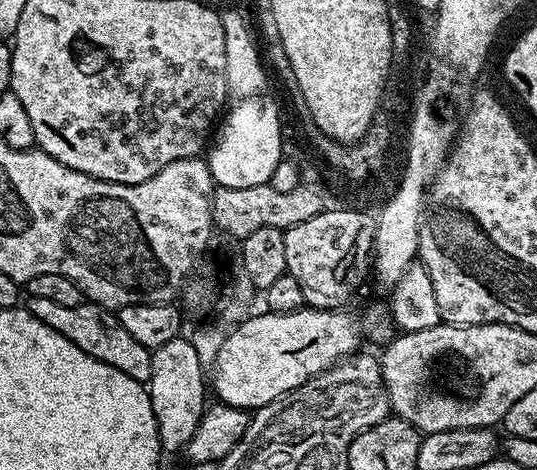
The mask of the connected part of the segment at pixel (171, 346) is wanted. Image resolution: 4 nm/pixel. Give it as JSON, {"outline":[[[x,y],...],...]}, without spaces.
{"outline":[[[178,337],[174,341],[166,341],[166,345],[152,352],[152,375],[146,386],[154,409],[154,421],[158,425],[161,448],[165,452],[183,452],[206,410],[206,368],[198,361],[191,338]]]}

